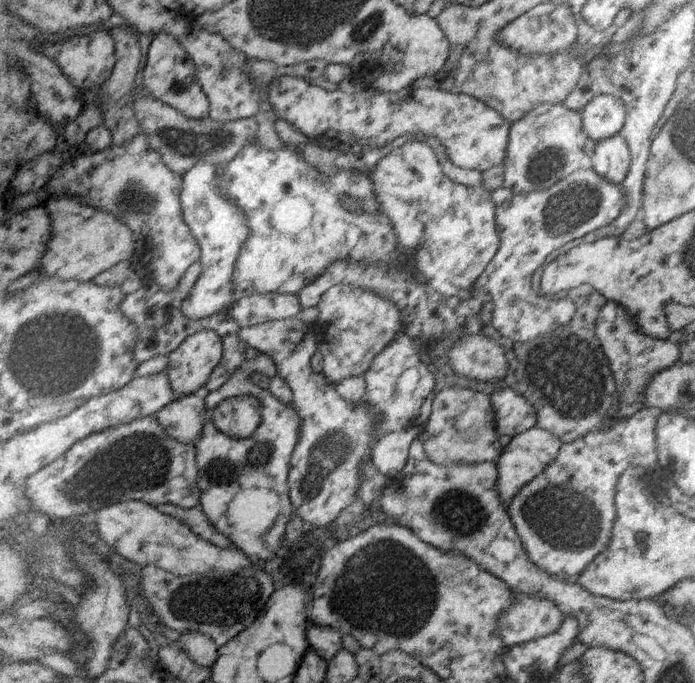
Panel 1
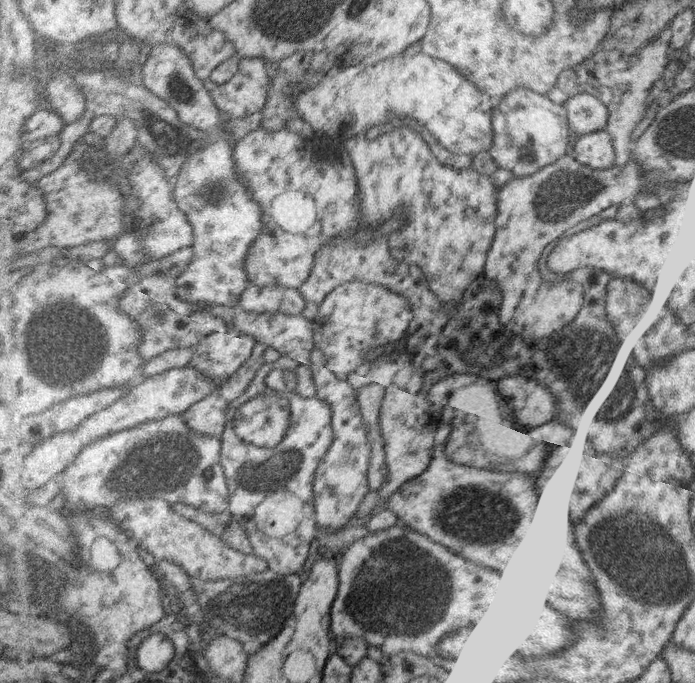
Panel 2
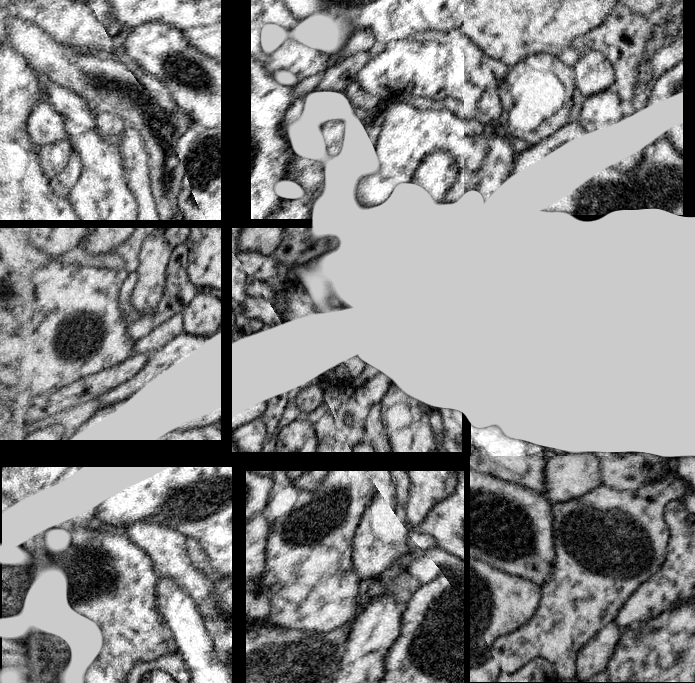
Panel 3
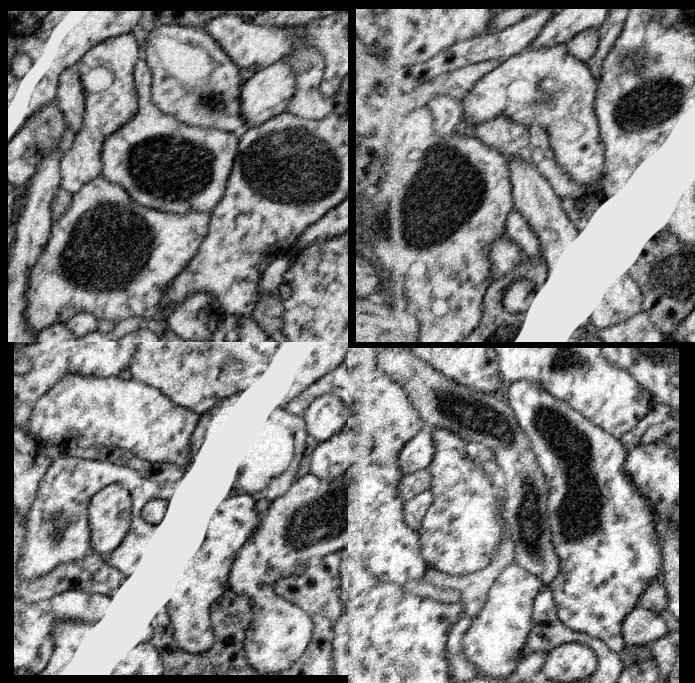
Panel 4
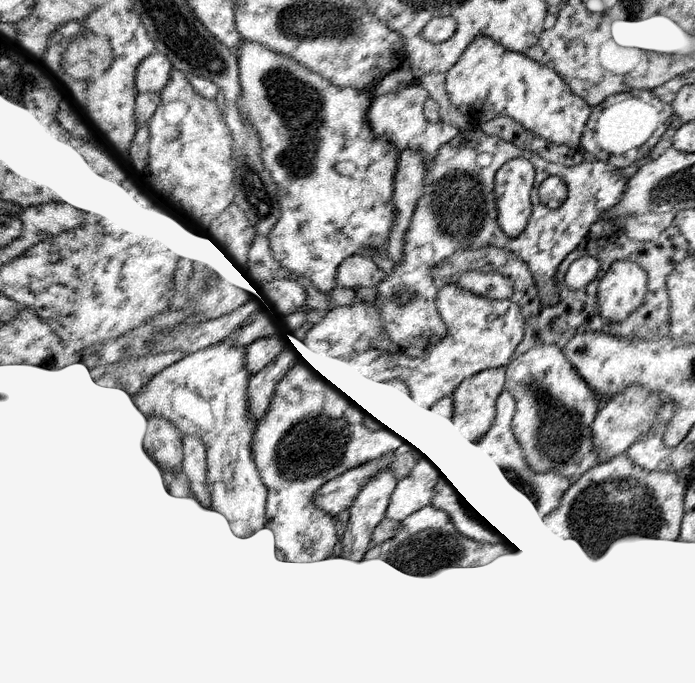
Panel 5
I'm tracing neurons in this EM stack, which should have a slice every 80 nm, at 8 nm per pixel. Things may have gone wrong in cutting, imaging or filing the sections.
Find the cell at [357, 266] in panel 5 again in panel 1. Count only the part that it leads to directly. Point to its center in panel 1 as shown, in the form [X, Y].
[268, 307]

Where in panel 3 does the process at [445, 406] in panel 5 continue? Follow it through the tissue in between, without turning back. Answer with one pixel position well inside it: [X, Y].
[375, 429]

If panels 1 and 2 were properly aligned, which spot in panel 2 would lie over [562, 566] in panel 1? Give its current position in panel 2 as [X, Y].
[652, 617]

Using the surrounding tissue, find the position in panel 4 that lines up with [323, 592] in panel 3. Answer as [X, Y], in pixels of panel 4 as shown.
[694, 200]

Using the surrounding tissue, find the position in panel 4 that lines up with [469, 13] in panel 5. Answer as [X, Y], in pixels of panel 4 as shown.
[51, 344]

